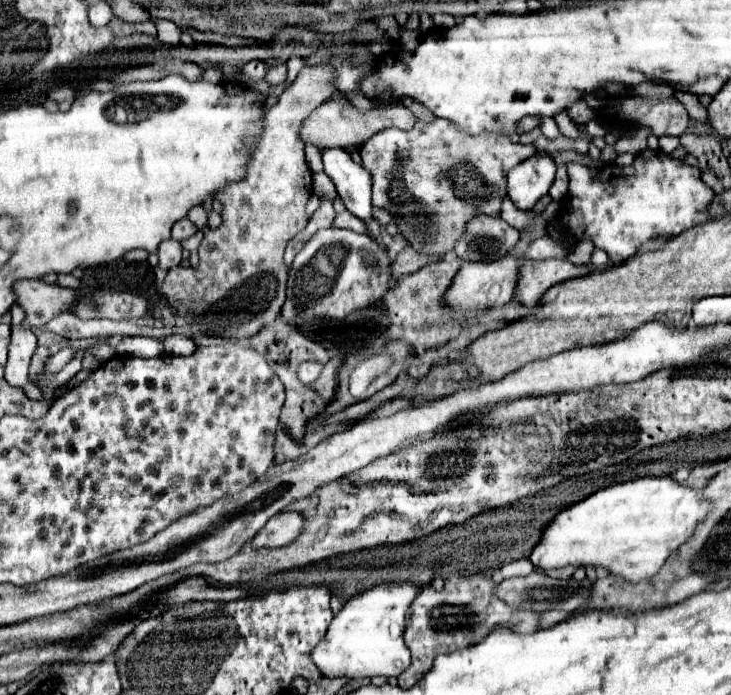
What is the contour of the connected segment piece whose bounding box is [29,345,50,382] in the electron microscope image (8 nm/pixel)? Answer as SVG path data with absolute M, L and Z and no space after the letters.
M38 345L34 355L31 359L31 364L29 367L29 380L32 382L32 379L36 377L40 371L42 371L42 367L44 367L44 363L50 356L49 350L47 347Z

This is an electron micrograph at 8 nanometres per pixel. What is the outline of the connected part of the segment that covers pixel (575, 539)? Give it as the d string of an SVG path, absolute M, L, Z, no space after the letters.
M666 475L640 477L628 483L618 483L590 495L588 499L556 515L556 519L544 531L540 543L532 549L530 561L534 563L534 567L540 567L540 569L554 569L554 567L564 567L564 565L584 565L584 567L602 565L612 575L618 575L632 583L650 579L652 575L660 571L664 561L692 537L694 529L706 519L710 507L712 507L712 501L702 497L698 489L690 485L682 485Z

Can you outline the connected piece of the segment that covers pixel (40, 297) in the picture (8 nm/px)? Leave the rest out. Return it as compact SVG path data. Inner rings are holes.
M22 279L14 283L16 303L26 311L30 327L44 327L54 315L66 311L76 299L74 289L48 285L40 279Z

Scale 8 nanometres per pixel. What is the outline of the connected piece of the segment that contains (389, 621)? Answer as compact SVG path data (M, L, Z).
M378 583L364 593L352 597L346 601L340 613L332 619L326 637L314 647L312 661L318 665L318 669L324 673L324 677L348 677L348 679L362 679L362 677L398 677L408 665L410 665L410 651L404 645L404 629L406 629L406 613L410 609L410 603L416 599L422 587L416 587L414 583Z

